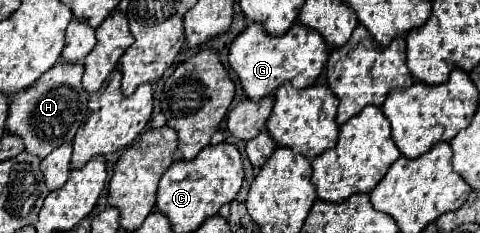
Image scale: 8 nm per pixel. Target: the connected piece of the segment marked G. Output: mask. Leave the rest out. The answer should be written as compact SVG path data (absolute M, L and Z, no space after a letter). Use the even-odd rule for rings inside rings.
M248 24L244 32L238 34L238 38L230 44L228 50L228 62L234 74L238 76L242 90L246 98L258 102L264 96L270 96L278 86L296 80L298 76L306 80L310 86L318 74L322 72L322 66L328 58L328 46L324 38L302 24L294 24L284 36L268 36L260 24Z

